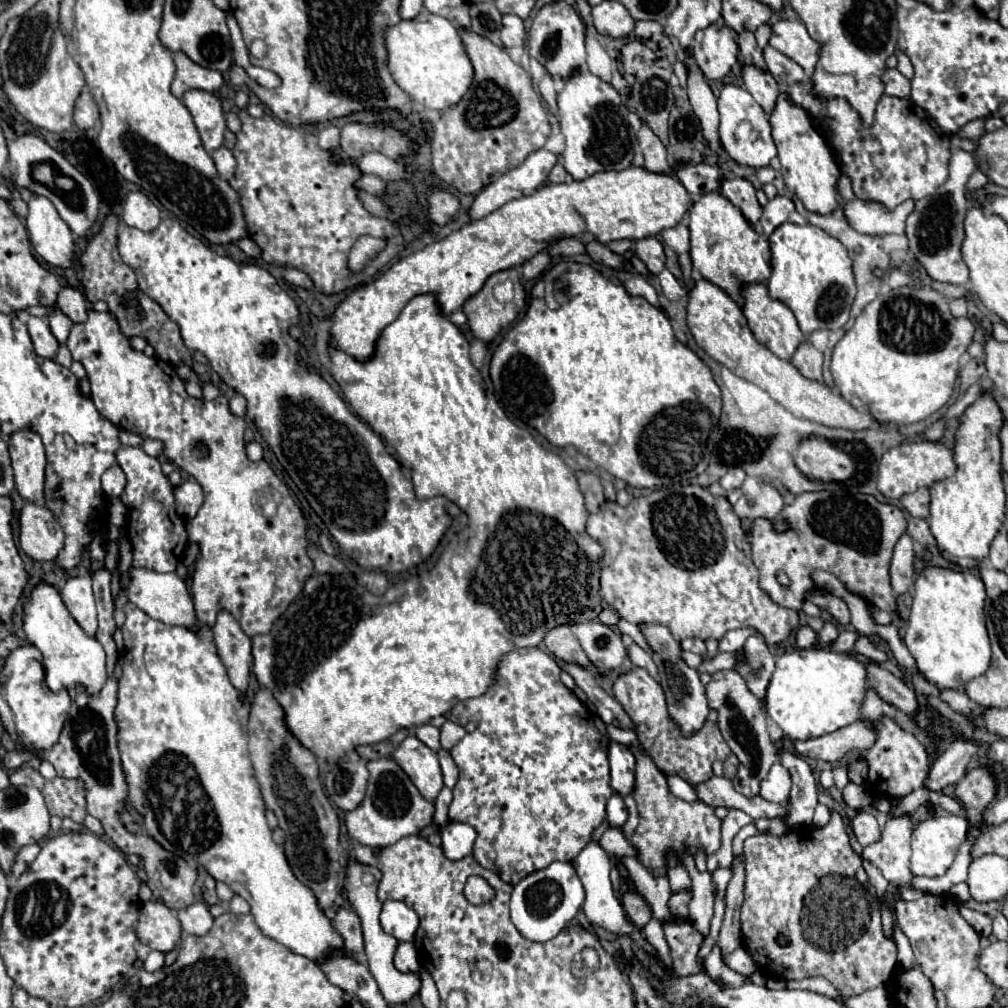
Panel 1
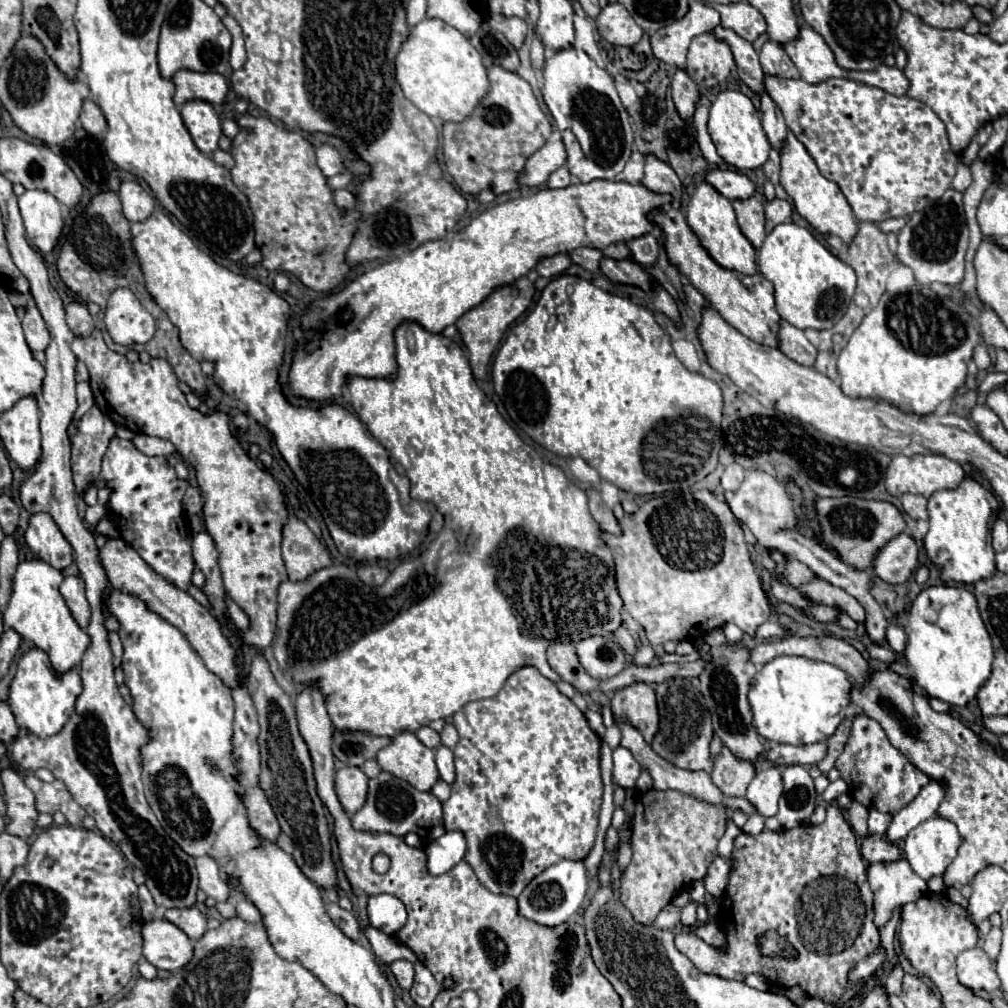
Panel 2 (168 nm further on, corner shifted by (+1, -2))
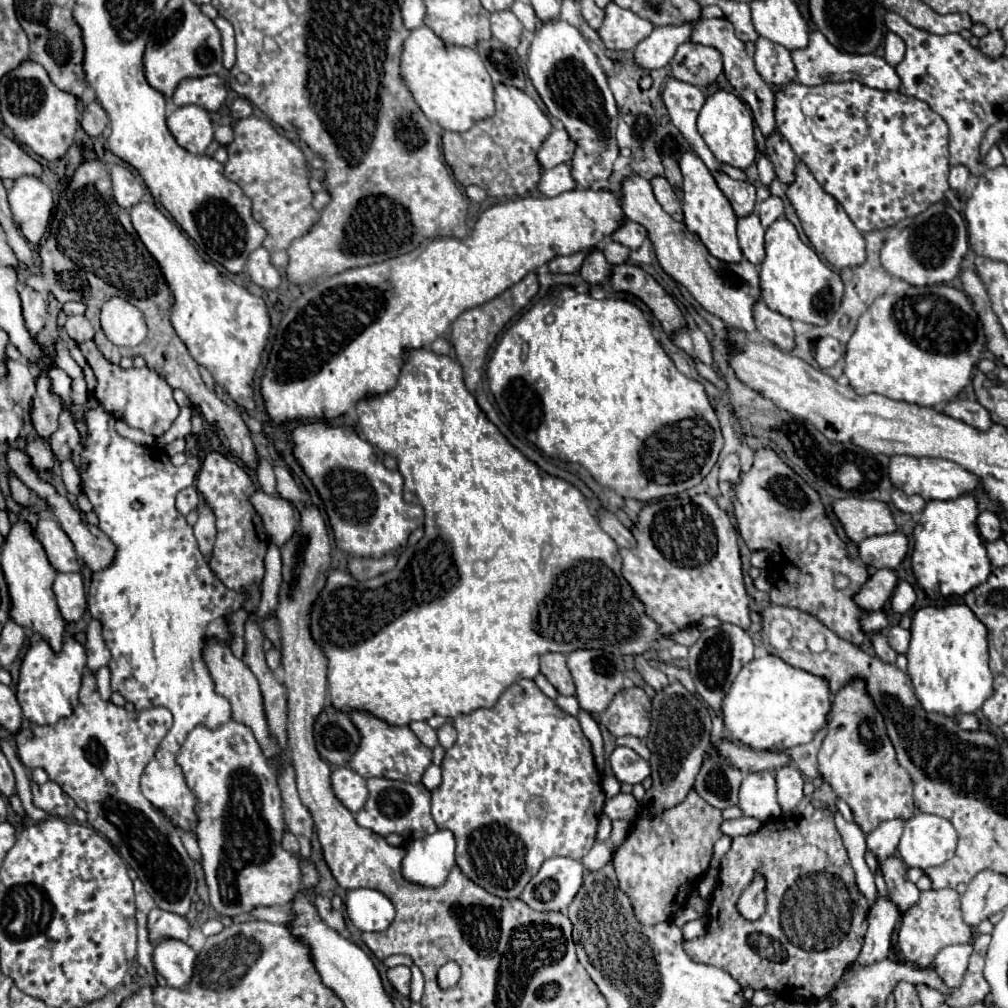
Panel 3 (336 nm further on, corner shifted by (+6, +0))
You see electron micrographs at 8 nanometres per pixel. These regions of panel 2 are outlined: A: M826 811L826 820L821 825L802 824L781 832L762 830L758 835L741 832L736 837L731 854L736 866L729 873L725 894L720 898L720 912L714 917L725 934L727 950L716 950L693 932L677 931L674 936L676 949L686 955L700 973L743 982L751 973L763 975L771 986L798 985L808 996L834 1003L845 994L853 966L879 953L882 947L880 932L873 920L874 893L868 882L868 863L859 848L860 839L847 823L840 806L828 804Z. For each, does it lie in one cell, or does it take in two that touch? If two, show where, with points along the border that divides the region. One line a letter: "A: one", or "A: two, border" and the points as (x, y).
A: one

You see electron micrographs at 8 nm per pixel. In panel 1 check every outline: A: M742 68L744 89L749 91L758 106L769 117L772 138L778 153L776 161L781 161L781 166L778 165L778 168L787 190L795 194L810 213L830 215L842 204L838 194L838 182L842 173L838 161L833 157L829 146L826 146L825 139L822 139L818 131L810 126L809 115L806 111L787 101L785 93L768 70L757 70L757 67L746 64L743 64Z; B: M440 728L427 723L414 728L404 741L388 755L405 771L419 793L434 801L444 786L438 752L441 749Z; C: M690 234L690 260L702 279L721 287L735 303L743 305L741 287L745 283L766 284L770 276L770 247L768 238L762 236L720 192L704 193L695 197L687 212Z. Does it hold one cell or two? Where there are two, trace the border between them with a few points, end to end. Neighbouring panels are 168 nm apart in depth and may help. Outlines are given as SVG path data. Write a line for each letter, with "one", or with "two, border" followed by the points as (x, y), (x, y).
A: two, border (782, 92), (775, 104), (768, 116)
B: two, border (411, 732), (424, 743), (437, 752)
C: one

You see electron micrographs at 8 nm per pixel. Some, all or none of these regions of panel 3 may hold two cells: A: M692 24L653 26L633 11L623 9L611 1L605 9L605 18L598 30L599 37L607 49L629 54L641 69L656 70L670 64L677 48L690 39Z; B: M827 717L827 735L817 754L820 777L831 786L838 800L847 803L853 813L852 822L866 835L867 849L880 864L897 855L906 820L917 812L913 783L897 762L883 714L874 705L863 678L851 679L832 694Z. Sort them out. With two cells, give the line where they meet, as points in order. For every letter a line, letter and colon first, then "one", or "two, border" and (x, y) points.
A: two, border (654, 26), (652, 31), (630, 53)
B: two, border (905, 820), (902, 818), (884, 820), (866, 836)

